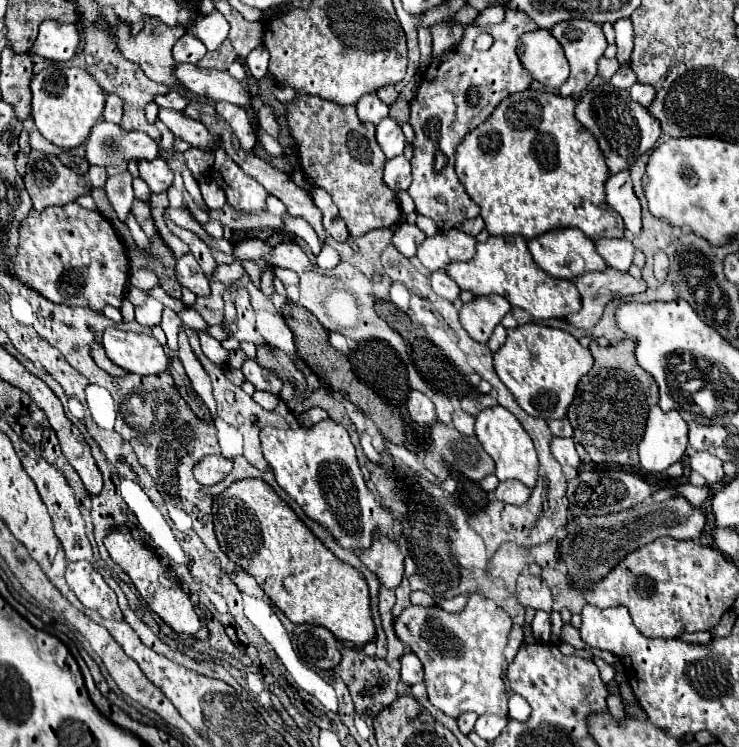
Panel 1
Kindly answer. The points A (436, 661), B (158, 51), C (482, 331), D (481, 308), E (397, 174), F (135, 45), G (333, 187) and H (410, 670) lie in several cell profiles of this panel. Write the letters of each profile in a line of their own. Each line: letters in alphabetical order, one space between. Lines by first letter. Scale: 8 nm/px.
A
B F
C D
E
G
H

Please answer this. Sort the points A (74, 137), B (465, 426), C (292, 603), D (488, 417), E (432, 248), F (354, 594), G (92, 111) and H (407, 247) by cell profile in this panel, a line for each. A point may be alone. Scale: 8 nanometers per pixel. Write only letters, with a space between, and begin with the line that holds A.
A G
B
C F
D
E
H

